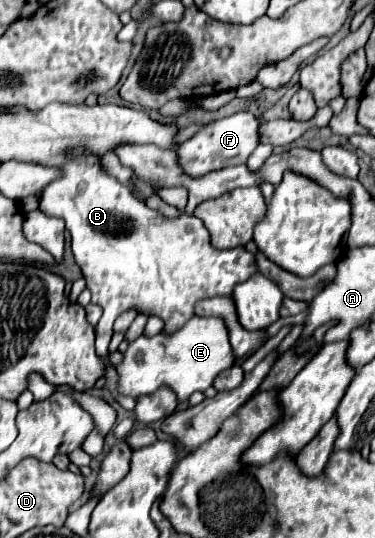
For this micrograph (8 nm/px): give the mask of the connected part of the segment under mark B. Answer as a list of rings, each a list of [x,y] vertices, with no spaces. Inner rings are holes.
[[[83,147],[69,149],[67,155],[67,161],[59,167],[61,175],[51,181],[37,197],[39,209],[43,213],[65,221],[65,227],[69,229],[73,239],[71,245],[75,261],[81,267],[87,289],[93,295],[91,303],[101,305],[103,309],[103,315],[96,326],[95,350],[98,356],[109,353],[115,319],[129,307],[135,307],[139,313],[161,317],[165,321],[165,331],[173,333],[193,317],[193,307],[199,299],[231,295],[237,283],[248,280],[258,271],[255,255],[249,253],[245,247],[225,251],[211,247],[209,231],[197,217],[181,213],[177,219],[167,219],[161,213],[149,209],[141,199],[131,193],[127,185],[121,185],[103,169],[101,155],[87,153]]]

